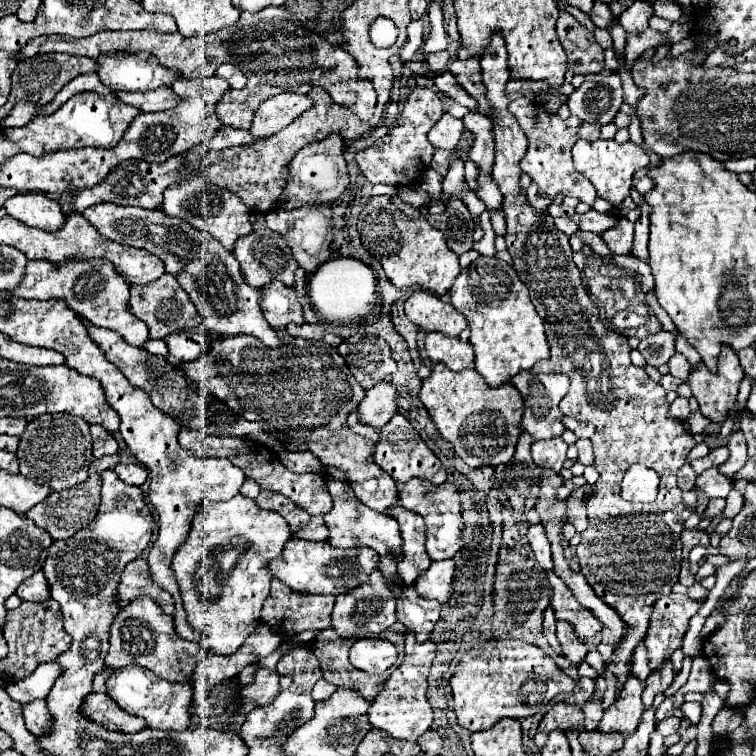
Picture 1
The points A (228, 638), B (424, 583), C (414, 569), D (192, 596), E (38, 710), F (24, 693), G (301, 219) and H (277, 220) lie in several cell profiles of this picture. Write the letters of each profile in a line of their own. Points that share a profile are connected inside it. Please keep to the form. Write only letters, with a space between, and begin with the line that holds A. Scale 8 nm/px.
A D
B
C
E
F
G H

